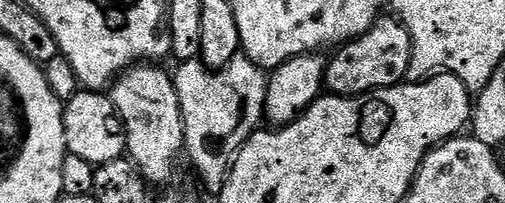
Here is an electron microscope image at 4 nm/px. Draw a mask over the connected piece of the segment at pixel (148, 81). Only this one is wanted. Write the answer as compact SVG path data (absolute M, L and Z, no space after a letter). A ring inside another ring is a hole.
M141 62L128 69L110 89L110 95L116 112L124 124L124 135L126 137L127 155L135 162L144 179L149 185L164 184L176 172L176 163L180 156L185 155L184 150L184 119L180 113L180 103L176 93L176 82L171 75L168 76L152 62Z

